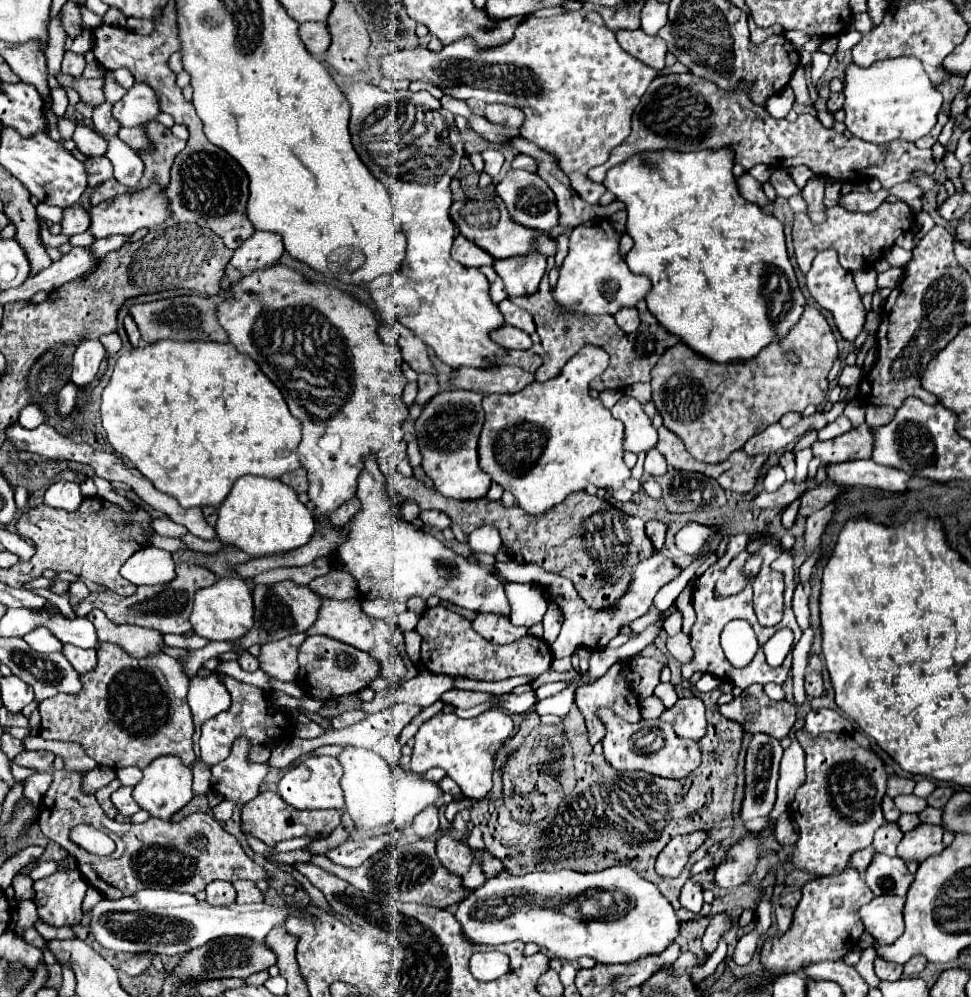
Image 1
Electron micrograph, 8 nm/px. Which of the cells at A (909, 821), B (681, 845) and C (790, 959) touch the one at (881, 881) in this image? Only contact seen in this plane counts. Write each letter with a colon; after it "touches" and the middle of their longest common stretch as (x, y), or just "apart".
A: apart
B: apart
C: touches (868, 885)

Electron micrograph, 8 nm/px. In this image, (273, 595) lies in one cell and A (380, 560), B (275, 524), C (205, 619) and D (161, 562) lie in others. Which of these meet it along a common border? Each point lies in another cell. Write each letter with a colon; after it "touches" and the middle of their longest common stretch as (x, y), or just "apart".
A: apart
B: apart
C: touches (253, 616)
D: apart

